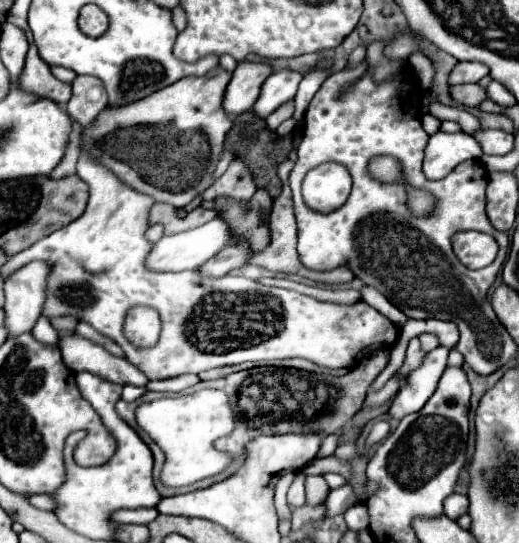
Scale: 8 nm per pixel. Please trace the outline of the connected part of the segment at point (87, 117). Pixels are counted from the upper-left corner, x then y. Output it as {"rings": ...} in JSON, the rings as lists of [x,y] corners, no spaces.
{"rings":[[[77,76],[73,80],[73,96],[67,102],[69,116],[83,128],[91,126],[101,110],[105,110],[107,94],[101,80],[95,76]]]}

